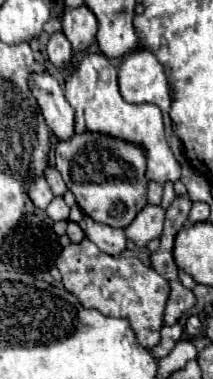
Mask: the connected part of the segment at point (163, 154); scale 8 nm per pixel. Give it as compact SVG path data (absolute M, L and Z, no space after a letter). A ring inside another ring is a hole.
M88 55L86 59L78 61L76 67L66 77L66 99L76 111L76 133L82 131L98 131L116 135L120 139L128 139L132 143L140 143L146 149L148 157L148 179L166 183L180 179L180 163L172 155L166 137L164 137L164 123L162 111L152 103L128 103L120 95L118 89L118 69L102 55Z

